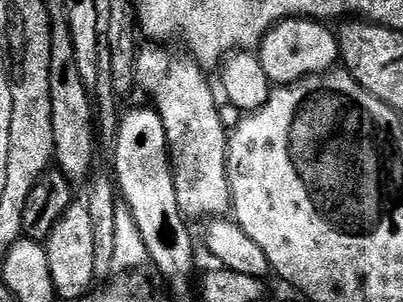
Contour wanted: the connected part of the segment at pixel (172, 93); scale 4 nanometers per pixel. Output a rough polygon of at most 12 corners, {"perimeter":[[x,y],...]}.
{"perimeter":[[141,47],[185,217],[232,211],[228,138],[209,73]]}

